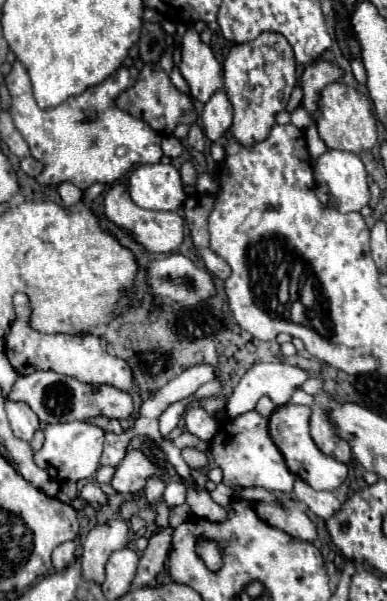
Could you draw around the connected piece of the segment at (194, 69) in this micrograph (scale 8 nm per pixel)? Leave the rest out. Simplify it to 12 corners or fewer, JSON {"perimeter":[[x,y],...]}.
{"perimeter":[[194,29],[182,37],[180,73],[206,103],[224,85],[220,63]]}

